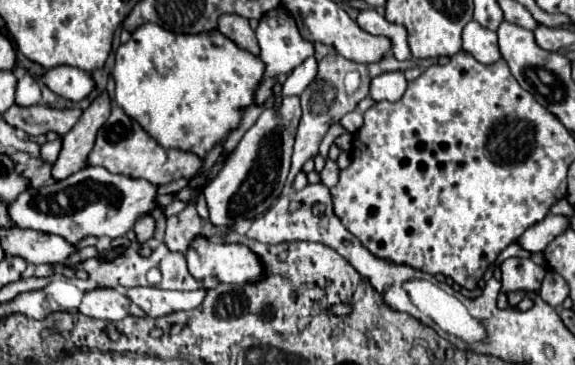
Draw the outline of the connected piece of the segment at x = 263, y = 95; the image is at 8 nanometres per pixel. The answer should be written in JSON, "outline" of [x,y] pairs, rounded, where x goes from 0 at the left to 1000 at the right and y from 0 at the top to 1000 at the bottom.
{"outline":[[[464,214],[461,216],[450,244],[443,255],[443,288],[457,290],[463,271],[468,268],[473,258],[473,238],[482,227],[482,219],[477,214]]]}

